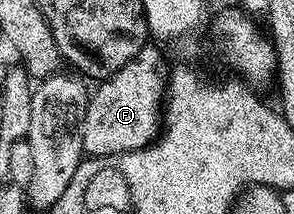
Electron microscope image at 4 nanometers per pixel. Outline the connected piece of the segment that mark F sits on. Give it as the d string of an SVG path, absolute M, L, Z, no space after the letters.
M143 46L131 62L121 66L112 77L103 79L89 95L82 117L81 142L85 155L110 157L140 152L158 137L168 78L164 70L162 74L162 54L152 46Z

